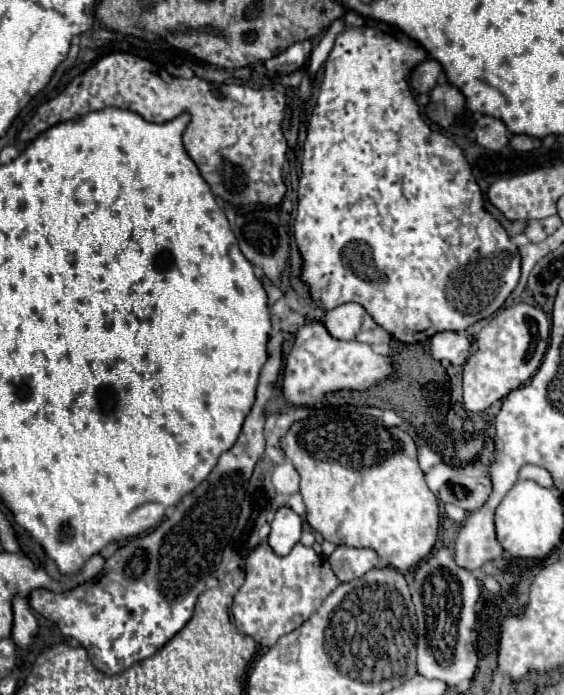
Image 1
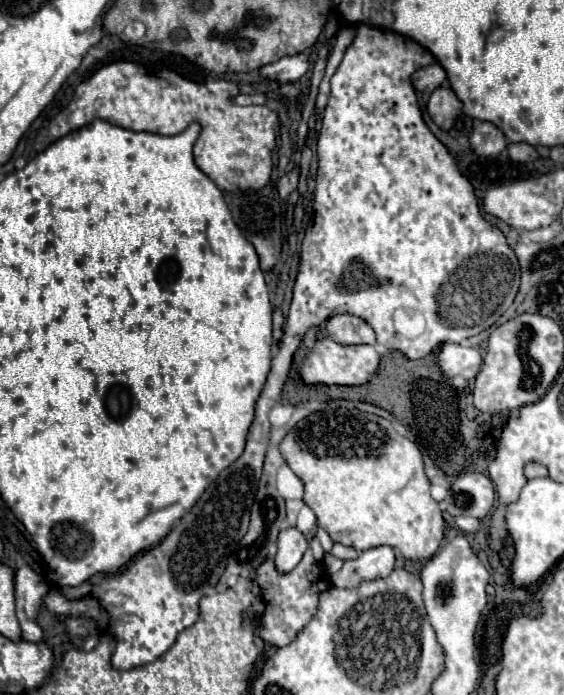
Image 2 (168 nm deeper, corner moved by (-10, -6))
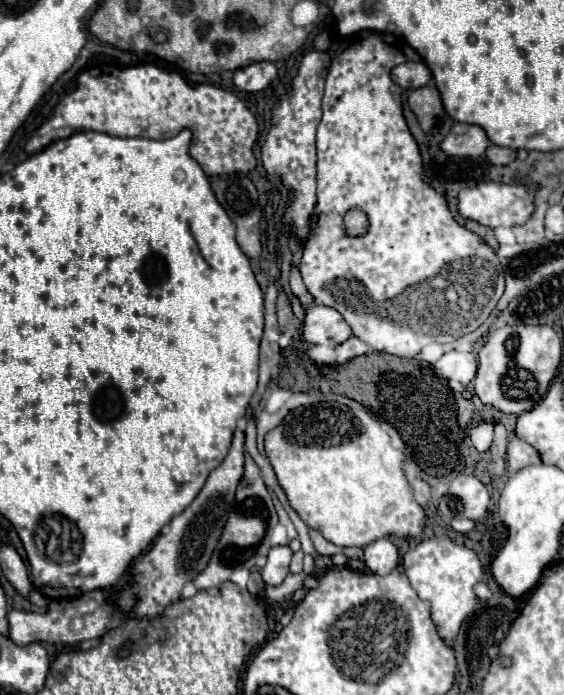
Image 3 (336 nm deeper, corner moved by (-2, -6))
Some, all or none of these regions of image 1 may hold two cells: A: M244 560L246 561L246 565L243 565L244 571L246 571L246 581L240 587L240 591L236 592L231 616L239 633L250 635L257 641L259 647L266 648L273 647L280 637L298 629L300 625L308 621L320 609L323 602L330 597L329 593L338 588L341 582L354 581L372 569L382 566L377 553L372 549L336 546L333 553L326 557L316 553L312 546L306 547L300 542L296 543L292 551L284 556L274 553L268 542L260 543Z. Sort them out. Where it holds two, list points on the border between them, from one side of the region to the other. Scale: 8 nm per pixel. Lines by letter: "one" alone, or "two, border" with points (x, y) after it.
A: two, border (327, 557), (331, 569), (341, 581)

